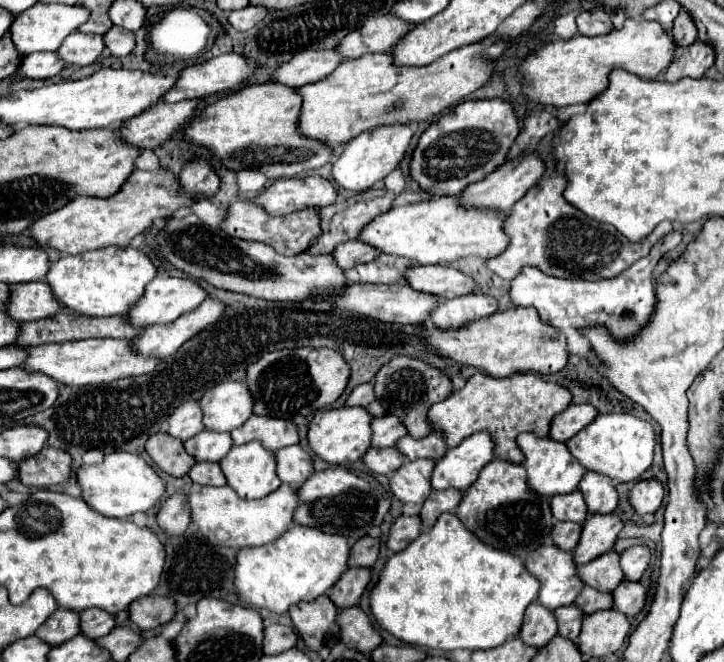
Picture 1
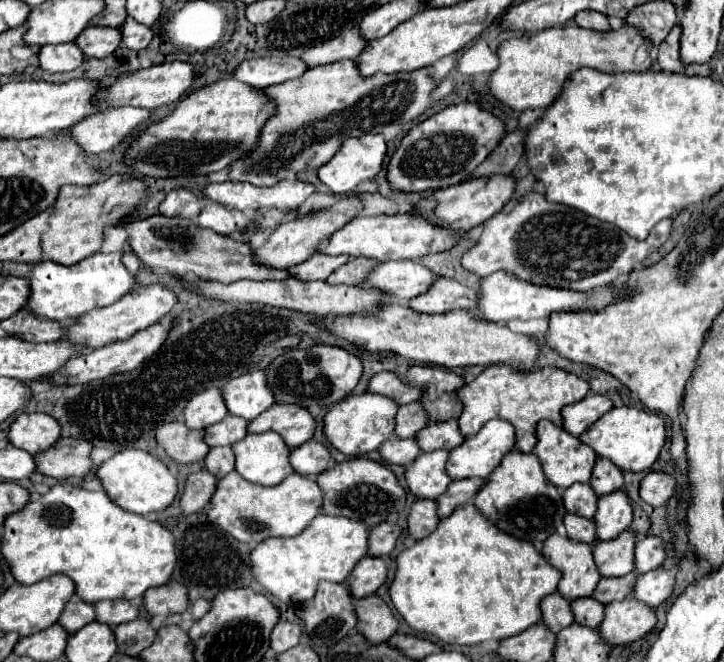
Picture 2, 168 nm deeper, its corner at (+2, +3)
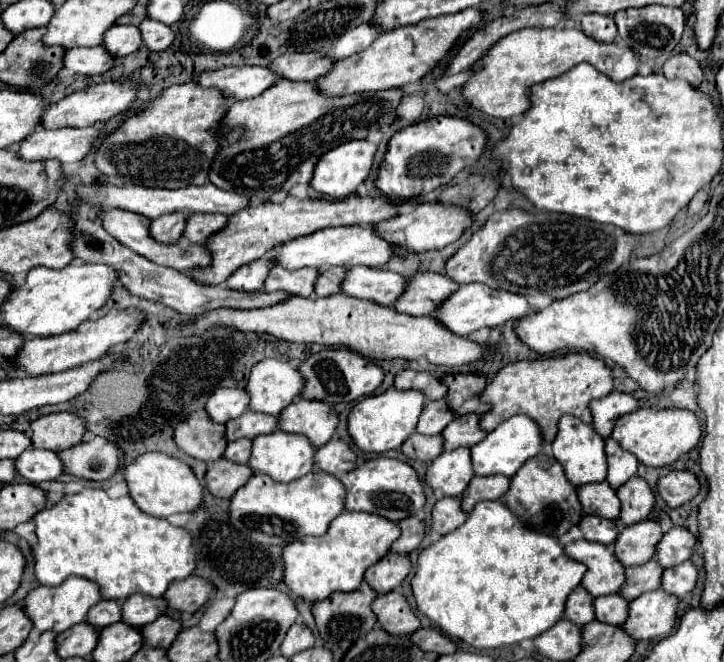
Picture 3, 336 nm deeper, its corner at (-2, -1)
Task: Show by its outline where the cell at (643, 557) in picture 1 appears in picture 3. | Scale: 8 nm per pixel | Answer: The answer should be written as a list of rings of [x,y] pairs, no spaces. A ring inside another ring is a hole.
[[[674,526],[674,528],[670,528],[670,530],[662,536],[654,558],[656,558],[664,568],[682,564],[684,560],[688,560],[688,558],[692,556],[696,542],[698,542],[698,538],[696,538],[688,528]]]

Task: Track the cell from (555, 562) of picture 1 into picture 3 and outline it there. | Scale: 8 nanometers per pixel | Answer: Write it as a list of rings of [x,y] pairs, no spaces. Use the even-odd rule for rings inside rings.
[[[576,540],[566,544],[564,548],[570,558],[582,562],[588,568],[582,586],[592,596],[616,594],[626,582],[626,568],[618,562],[618,558],[614,558],[608,546],[588,540]]]

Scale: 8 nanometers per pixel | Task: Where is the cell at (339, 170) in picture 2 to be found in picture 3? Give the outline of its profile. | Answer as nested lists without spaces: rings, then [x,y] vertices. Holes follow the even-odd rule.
[[[368,140],[340,144],[336,150],[320,156],[320,162],[314,166],[310,186],[332,198],[346,198],[370,174],[374,152],[376,144]]]

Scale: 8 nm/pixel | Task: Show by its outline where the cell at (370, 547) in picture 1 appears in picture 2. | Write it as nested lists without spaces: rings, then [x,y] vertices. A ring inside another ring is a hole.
[[[386,522],[372,528],[368,538],[368,556],[378,556],[378,558],[388,556],[394,550],[400,532],[402,532],[400,526],[386,524]]]

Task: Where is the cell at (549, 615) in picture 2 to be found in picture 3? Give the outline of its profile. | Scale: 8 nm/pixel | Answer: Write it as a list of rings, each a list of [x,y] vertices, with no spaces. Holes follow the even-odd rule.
[[[578,586],[578,588],[570,594],[570,598],[568,598],[568,602],[566,602],[566,612],[564,612],[564,616],[570,618],[572,622],[576,622],[578,626],[584,626],[584,624],[588,624],[588,622],[594,620],[592,602],[594,602],[592,594],[588,594],[582,586]]]

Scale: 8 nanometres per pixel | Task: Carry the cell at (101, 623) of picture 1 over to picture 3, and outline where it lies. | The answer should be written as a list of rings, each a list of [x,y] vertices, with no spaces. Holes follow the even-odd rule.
[[[132,594],[122,604],[122,622],[130,626],[146,626],[168,610],[164,598],[148,598],[146,594]]]

